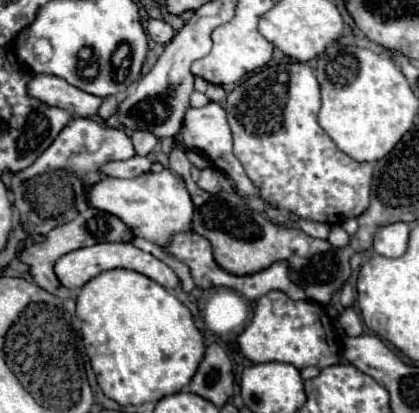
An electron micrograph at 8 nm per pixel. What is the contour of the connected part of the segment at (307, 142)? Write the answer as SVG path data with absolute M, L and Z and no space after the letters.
M289 62L259 70L243 84L239 84L231 94L227 94L225 110L229 126L233 130L233 152L267 202L275 204L277 208L289 210L301 218L333 224L341 224L347 218L355 218L369 208L373 164L359 164L349 158L317 124L317 114L321 110L321 94L319 82L309 64Z

